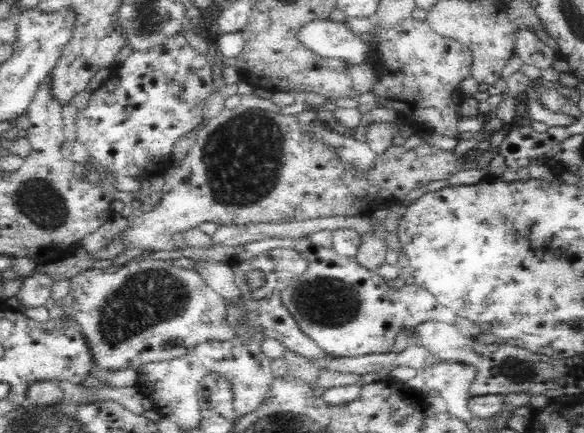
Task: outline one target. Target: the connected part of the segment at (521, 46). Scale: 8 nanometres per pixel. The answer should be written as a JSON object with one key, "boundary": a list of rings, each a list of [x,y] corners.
{"boundary":[[[521,28],[515,35],[514,52],[520,55],[521,61],[527,65],[534,65],[539,69],[549,69],[558,54],[547,46],[531,30]]]}

